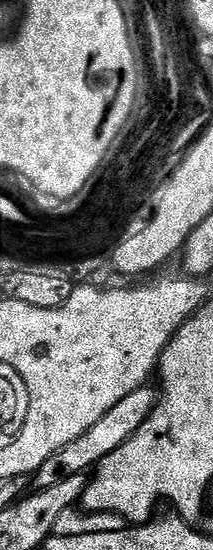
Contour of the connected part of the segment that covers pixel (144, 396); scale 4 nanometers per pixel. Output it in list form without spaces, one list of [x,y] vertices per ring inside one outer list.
[[[151,386],[133,390],[133,394],[125,394],[125,398],[121,398],[121,402],[117,402],[117,406],[113,406],[113,410],[109,410],[105,414],[105,418],[101,418],[93,426],[89,426],[89,430],[85,430],[85,434],[81,434],[81,438],[73,438],[73,442],[69,442],[69,446],[61,446],[61,450],[57,450],[57,454],[45,458],[41,462],[41,466],[34,469],[34,487],[38,491],[44,492],[52,486],[65,482],[65,478],[82,476],[98,468],[99,463],[106,456],[113,454],[113,450],[117,450],[126,440],[133,438],[133,434],[137,434],[137,430],[141,430],[141,426],[145,426],[149,414],[155,408],[156,399],[156,389],[151,389]]]

